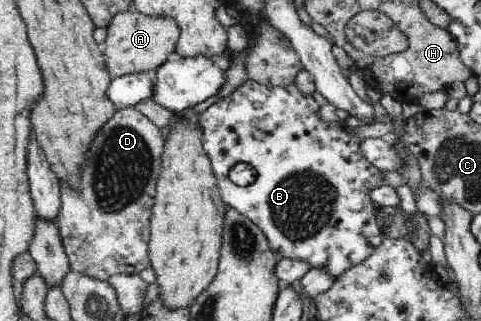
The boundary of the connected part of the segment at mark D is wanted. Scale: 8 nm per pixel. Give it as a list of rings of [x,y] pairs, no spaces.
[[[117,109],[91,143],[86,165],[82,166],[82,189],[71,190],[61,182],[61,210],[55,221],[71,271],[105,282],[112,276],[135,276],[150,267],[150,218],[164,139],[165,132],[139,111]]]

